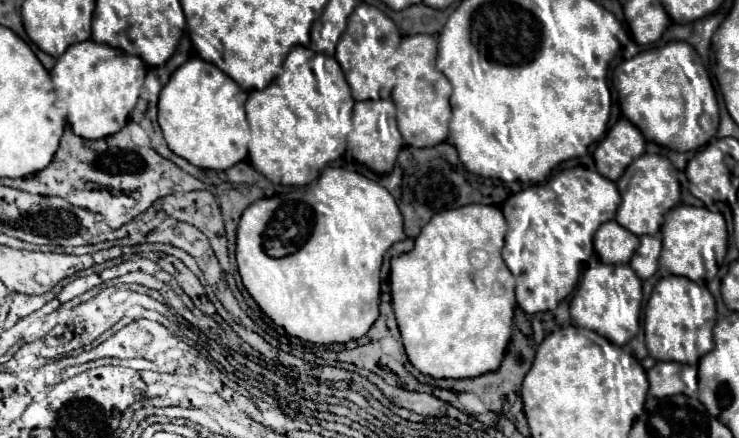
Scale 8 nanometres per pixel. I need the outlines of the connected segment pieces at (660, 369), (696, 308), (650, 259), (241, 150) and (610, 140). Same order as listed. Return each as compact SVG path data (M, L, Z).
M656 362L648 370L650 396L664 398L664 396L682 394L684 382L680 378L680 372L682 372L682 364L676 364L676 362Z
M666 276L654 286L644 310L644 334L648 352L654 360L676 360L696 366L700 356L712 350L714 324L716 304L708 288L682 276Z
M642 236L640 238L640 246L638 246L636 254L632 256L630 266L634 268L634 272L642 280L650 278L656 272L658 258L660 258L660 250L662 250L660 236Z
M192 58L182 64L162 88L158 100L158 124L168 148L206 170L226 170L246 160L252 138L246 116L250 92L256 90L249 93L242 90L228 74L202 58Z
M622 118L608 130L604 140L594 150L596 170L604 178L616 182L624 174L624 168L628 168L634 158L644 154L644 146L646 140L642 132L630 120Z

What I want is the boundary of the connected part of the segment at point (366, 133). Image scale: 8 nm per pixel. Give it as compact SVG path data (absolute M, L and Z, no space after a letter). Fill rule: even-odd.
M392 100L356 102L352 122L354 122L354 126L352 126L352 132L348 134L344 159L350 163L364 164L378 174L392 172L396 156L398 156L400 148L404 146L400 130L396 126L396 106Z

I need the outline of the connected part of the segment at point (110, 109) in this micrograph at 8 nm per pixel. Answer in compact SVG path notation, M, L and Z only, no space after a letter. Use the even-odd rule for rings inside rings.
M94 40L72 44L52 68L52 82L58 98L66 102L68 122L80 138L98 140L116 134L134 110L144 78L146 64L124 50L112 48L108 44L96 44Z

